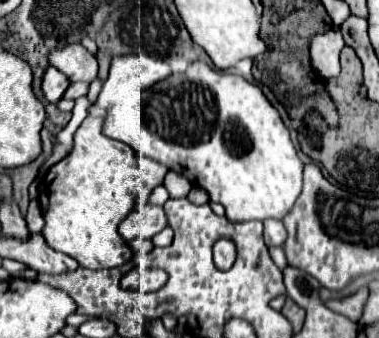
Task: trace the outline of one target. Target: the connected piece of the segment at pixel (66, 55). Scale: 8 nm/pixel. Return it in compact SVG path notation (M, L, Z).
M65 45L63 49L55 49L51 53L49 61L55 69L59 69L63 75L67 75L69 81L87 81L87 83L91 83L97 77L97 59L83 45Z

